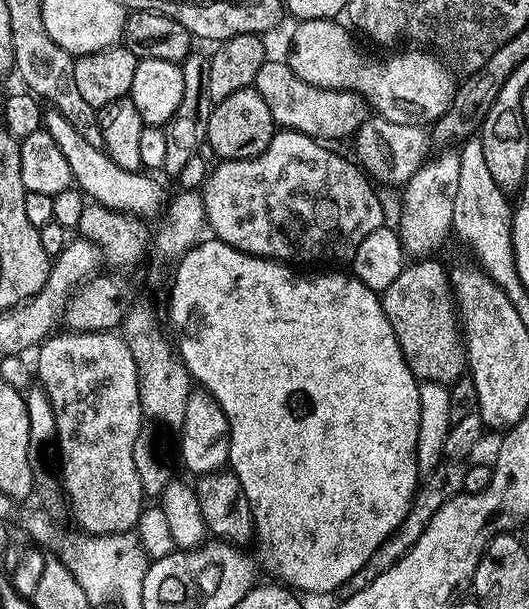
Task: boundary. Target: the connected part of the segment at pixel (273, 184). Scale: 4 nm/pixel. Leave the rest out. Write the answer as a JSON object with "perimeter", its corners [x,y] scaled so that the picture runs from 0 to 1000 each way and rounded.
{"perimeter":[[[531,212],[510,230],[507,241],[488,256],[467,259],[465,263],[442,263],[440,266],[423,263],[399,274],[393,294],[386,297],[382,317],[386,320],[386,340],[393,356],[391,376],[399,379],[416,396],[435,401],[444,411],[456,411],[467,417],[478,417],[490,424],[512,424],[518,430],[539,433],[561,433],[560,430],[650,430],[664,432],[669,414],[677,414],[677,401],[699,388],[716,371],[728,369],[726,338],[718,333],[718,325],[711,320],[713,307],[701,292],[681,278],[679,271],[664,258],[648,259],[643,253],[633,253],[626,238],[614,236],[599,228],[565,220],[561,213]]]}

